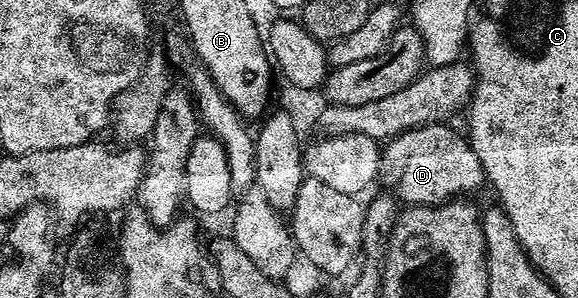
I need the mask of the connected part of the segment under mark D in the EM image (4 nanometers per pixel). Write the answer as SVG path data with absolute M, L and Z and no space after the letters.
M449 123L421 125L392 138L381 149L377 176L380 184L397 189L396 196L402 202L414 205L440 205L454 195L469 195L465 193L473 193L486 184L479 155L469 145L468 136L456 133Z

